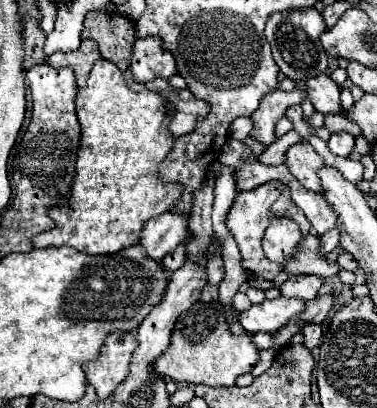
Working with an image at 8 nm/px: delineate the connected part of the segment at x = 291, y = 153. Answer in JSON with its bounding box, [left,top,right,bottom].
[287,144,327,192]

